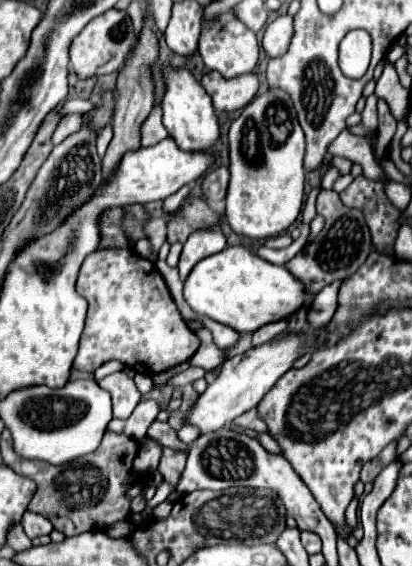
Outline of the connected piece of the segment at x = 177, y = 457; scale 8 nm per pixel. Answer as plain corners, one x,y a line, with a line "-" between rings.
166,447
166,449
164,449
164,455
162,455
162,459
160,459
158,471
160,471
160,475
162,475
170,485
176,487
178,477
180,477
180,473
182,473
184,465
186,465
186,453
184,453
184,451
174,451
174,449
168,449
168,447

